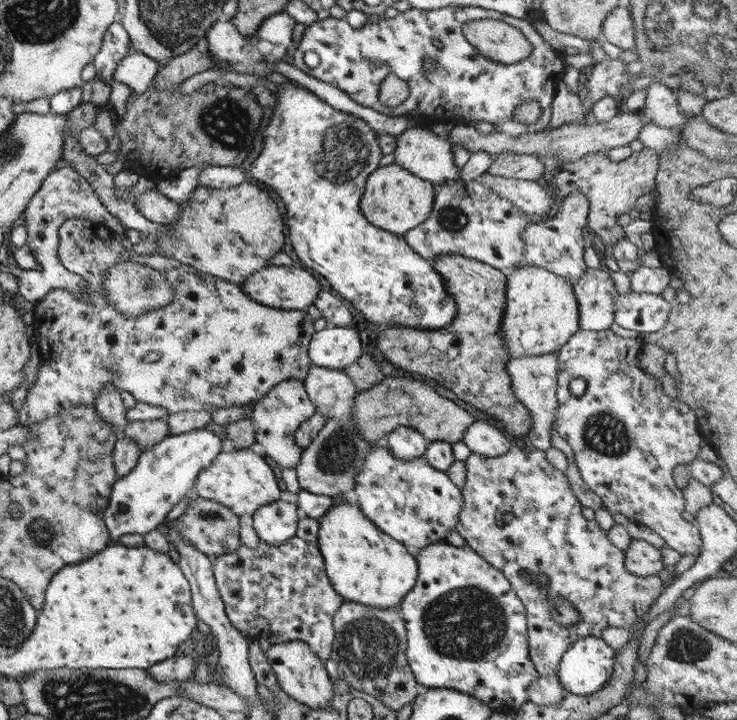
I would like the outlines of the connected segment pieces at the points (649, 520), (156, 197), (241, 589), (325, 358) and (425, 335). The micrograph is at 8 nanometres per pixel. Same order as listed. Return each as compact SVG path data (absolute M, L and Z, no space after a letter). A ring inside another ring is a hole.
M578 329L574 332L566 341L563 346L558 348L557 351L557 370L556 370L556 400L557 408L555 410L555 420L552 422L555 432L559 434L571 448L573 452L573 464L577 466L577 470L583 479L583 482L587 484L589 490L596 494L601 500L601 506L607 512L617 512L616 514L623 515L629 522L633 522L639 525L643 525L655 532L659 538L663 539L666 546L679 552L680 555L692 554L697 557L701 553L701 540L696 526L690 526L685 523L685 520L681 518L680 513L683 510L683 497L681 497L681 491L675 487L673 479L671 479L671 470L677 466L677 464L688 465L698 458L699 444L701 444L702 436L697 428L696 418L693 411L678 399L669 398L662 390L662 386L657 380L649 374L646 374L643 369L639 368L638 356L641 350L642 343L639 337L635 338L623 338L613 333L610 329L602 331L587 331ZM574 377L579 377L585 381L585 390L580 396L573 396L567 390L568 380Z
M156 187L133 197L136 210L151 222L165 225L179 217L179 204L161 195Z
M295 536L279 546L259 539L256 548L240 543L233 552L211 558L211 566L224 612L244 637L265 639L271 645L301 640L321 662L330 658L332 616L343 600L329 584L316 545Z
M325 327L313 333L307 346L310 364L342 371L361 356L361 340L350 327Z
M439 255L431 264L455 304L456 315L450 325L440 329L416 329L401 325L385 328L377 335L375 344L385 366L402 369L405 374L415 373L443 385L463 402L499 422L503 430L521 442L529 431L531 416L525 406L515 400L505 373L509 354L501 338L500 321L505 310L506 277L487 264L459 255Z

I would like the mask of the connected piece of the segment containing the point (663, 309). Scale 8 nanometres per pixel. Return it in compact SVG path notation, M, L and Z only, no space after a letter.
M630 290L626 294L617 293L617 297L614 298L612 305L613 322L625 330L635 330L639 334L653 332L665 325L671 310L673 308L663 300L660 294L638 293Z

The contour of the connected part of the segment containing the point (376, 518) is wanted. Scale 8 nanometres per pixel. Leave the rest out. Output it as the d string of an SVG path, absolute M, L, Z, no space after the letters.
M375 442L369 444L361 471L357 473L353 490L348 495L359 506L363 517L381 532L404 547L414 546L419 549L428 544L444 542L445 535L456 527L457 516L462 507L461 490L448 479L444 471L435 470L422 456L409 461L397 459L387 447L376 446Z

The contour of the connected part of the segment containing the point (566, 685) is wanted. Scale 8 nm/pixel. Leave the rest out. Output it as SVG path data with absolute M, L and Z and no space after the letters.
M586 636L571 643L561 655L556 677L561 688L567 693L577 696L593 694L600 691L611 678L613 661L615 652L600 636Z

